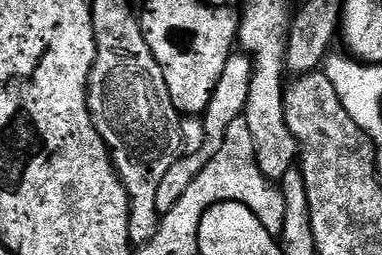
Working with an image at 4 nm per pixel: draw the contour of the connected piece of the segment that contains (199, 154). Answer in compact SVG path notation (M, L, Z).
M234 52L230 54L227 64L223 68L223 76L219 76L219 84L215 84L215 92L211 92L211 104L207 104L203 115L205 121L205 139L201 142L201 147L194 154L186 153L178 158L176 166L172 166L159 180L159 193L155 196L158 215L163 215L187 192L187 188L195 181L195 176L215 160L219 148L223 148L223 140L227 136L227 128L231 128L234 120L239 120L245 113L245 104L247 102L247 92L251 88L251 76L253 75L253 60L250 55L244 52Z

